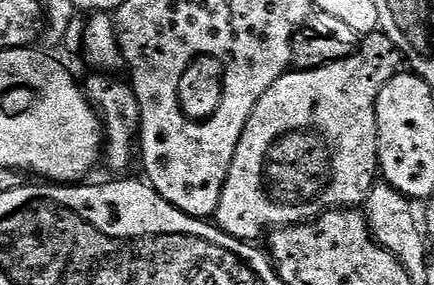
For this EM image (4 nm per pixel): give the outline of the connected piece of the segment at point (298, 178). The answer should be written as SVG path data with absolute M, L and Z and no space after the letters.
M383 33L367 34L360 39L359 45L348 58L341 58L337 62L329 62L326 66L320 66L314 70L290 69L284 74L255 104L251 112L251 120L243 128L243 136L239 140L239 148L235 148L235 156L231 160L231 168L227 172L227 180L223 184L223 196L219 200L219 208L215 215L216 225L224 234L237 238L241 242L256 243L261 233L280 230L283 226L300 226L302 222L308 222L326 214L329 210L347 210L357 208L364 203L374 188L379 178L377 164L377 97L383 88L402 69L403 59L401 53L391 44L391 40Z

